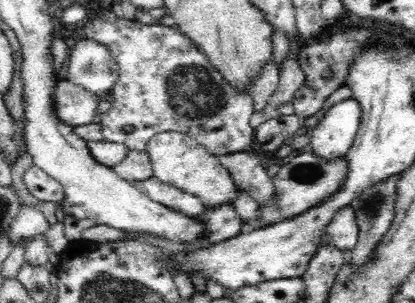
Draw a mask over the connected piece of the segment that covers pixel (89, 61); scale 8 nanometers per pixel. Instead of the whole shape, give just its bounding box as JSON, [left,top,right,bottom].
[65,37,118,96]

